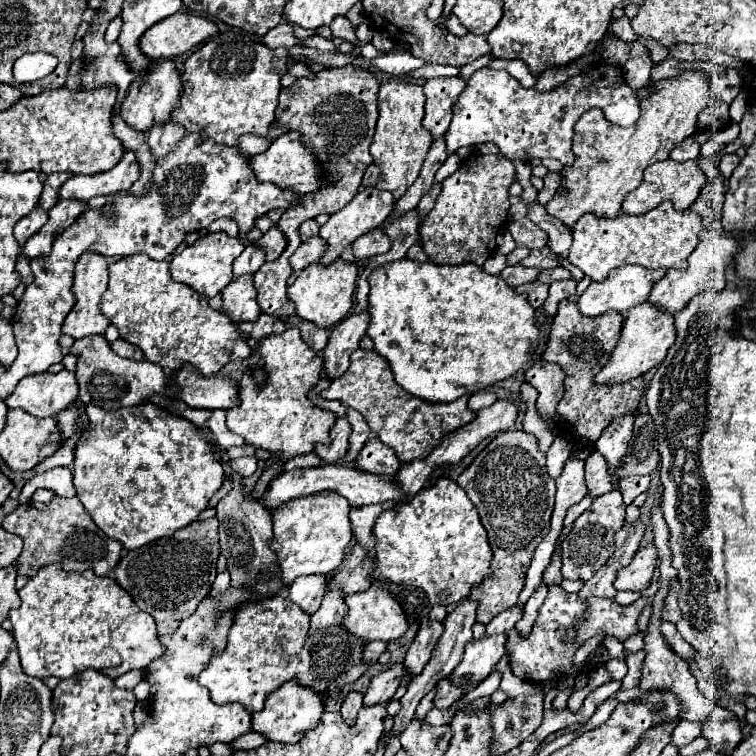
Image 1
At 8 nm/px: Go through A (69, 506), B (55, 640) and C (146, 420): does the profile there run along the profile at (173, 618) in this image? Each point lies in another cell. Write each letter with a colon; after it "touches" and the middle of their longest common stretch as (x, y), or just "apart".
A: touches (116, 563)
B: touches (136, 603)
C: touches (160, 537)

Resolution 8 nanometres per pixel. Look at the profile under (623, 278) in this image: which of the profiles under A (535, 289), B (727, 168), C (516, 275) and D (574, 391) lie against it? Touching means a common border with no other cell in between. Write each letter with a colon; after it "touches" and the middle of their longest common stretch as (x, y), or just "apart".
A: apart
B: apart
C: apart
D: touches (596, 315)

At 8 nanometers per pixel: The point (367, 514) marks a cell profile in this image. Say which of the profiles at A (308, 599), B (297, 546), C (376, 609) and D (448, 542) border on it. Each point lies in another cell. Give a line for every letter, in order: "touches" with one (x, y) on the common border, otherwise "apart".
A: apart
B: touches (349, 520)
C: apart
D: touches (382, 511)

